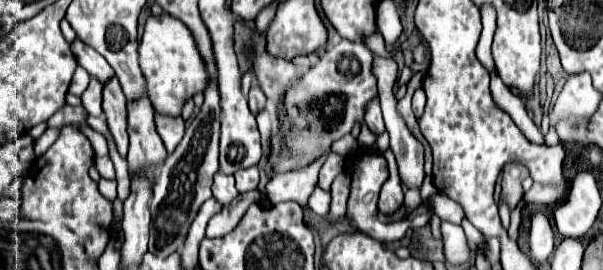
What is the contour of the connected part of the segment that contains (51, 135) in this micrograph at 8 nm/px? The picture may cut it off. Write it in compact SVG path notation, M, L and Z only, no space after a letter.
M48 128L48 130L34 142L34 152L36 152L36 156L42 156L42 154L56 142L58 134L60 134L60 128Z

